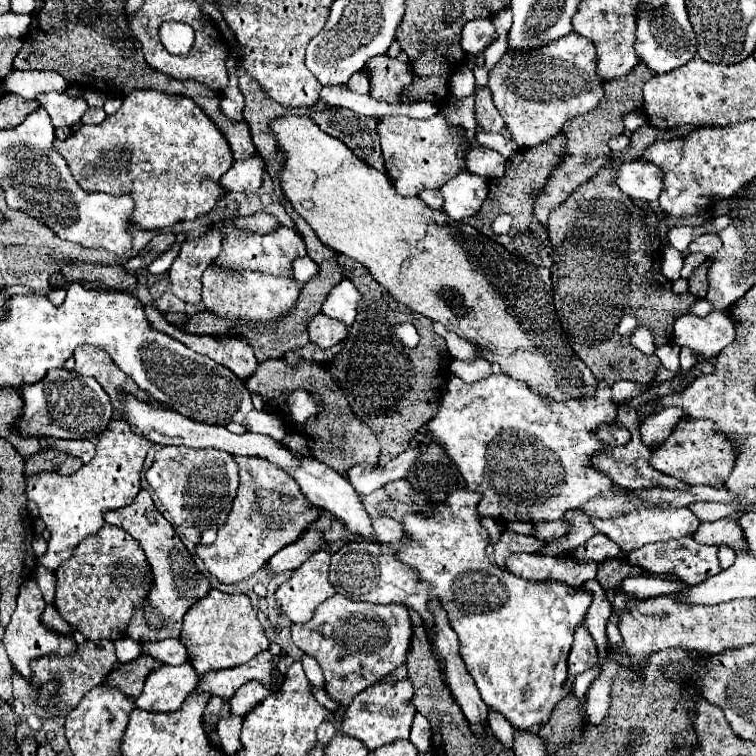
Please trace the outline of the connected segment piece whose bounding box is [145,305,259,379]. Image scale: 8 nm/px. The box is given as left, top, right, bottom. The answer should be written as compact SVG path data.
M145 305L145 317L147 317L151 329L161 331L161 333L181 341L189 349L193 349L201 355L207 355L209 359L225 365L239 379L251 377L255 373L257 365L259 365L255 355L253 355L253 349L251 349L249 341L243 339L243 337L213 337L213 335L185 333L183 329L169 325L163 319L161 311L157 311L153 305Z

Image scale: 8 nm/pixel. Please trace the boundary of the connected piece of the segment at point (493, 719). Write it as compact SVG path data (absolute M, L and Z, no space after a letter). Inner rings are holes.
M489 711L489 727L493 729L493 735L503 741L505 747L513 749L513 727L501 713Z

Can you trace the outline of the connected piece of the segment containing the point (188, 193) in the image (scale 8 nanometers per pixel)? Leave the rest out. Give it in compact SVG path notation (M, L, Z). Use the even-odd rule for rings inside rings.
M153 89L129 93L123 99L121 109L113 115L107 115L103 123L83 125L69 139L55 139L53 145L55 151L65 157L75 181L85 191L105 191L111 195L129 193L135 199L133 223L141 229L163 229L209 213L225 195L219 179L231 169L235 161L225 135L189 97L169 95Z

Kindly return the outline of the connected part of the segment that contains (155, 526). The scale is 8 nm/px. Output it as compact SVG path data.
M139 491L133 505L105 513L105 521L115 527L123 527L141 545L153 571L153 585L149 589L149 595L135 609L125 629L125 635L135 639L137 643L155 643L167 637L179 637L183 615L189 611L191 605L195 605L201 597L205 597L211 591L209 579L197 569L191 553L181 543L173 527L165 521L165 517L155 509L153 499L147 491Z

